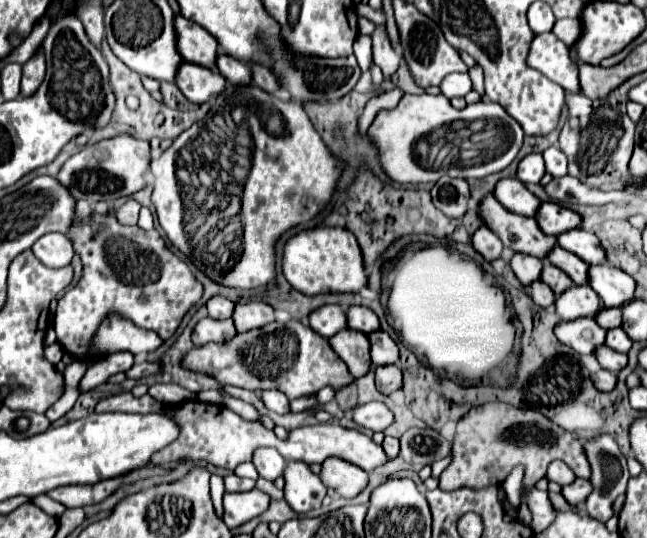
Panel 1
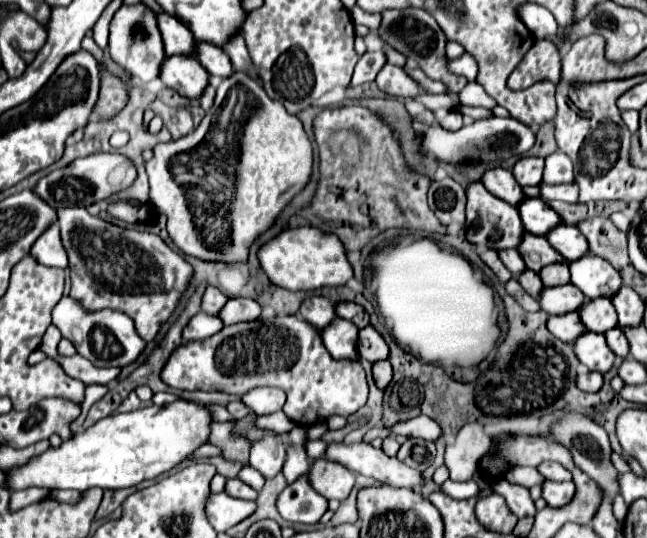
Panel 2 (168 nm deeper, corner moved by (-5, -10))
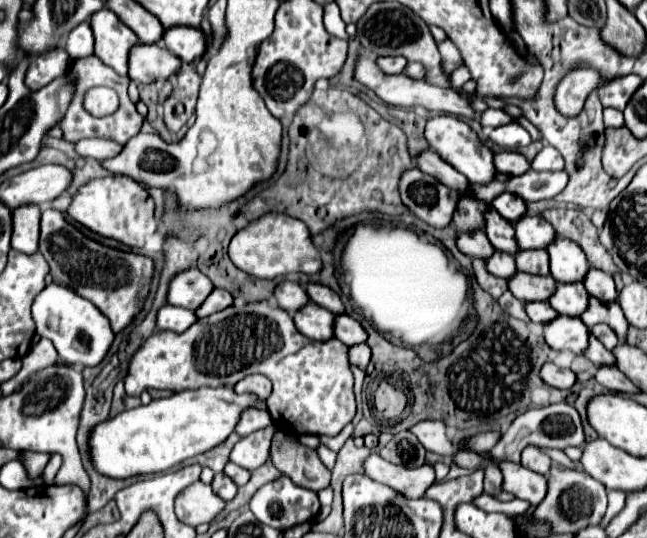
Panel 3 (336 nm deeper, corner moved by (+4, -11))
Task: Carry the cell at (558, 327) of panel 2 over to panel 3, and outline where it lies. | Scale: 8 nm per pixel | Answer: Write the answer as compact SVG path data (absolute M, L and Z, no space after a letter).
M535 301L535 303L527 303L525 309L527 309L529 319L531 319L533 323L537 323L537 325L549 323L549 321L555 319L555 315L557 315L557 311L555 311L549 303L539 303L539 301Z

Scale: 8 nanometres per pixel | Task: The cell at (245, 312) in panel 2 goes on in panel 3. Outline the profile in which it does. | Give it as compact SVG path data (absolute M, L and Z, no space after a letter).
M213 289L213 293L205 299L205 303L195 311L197 317L213 315L215 311L223 311L227 305L233 305L233 295L223 289Z

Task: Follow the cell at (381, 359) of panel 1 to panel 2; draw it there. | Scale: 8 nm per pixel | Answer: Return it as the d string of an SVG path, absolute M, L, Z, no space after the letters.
M372 326L358 330L356 350L358 350L358 356L366 358L368 362L376 362L378 358L388 358L388 352L390 352L384 338Z

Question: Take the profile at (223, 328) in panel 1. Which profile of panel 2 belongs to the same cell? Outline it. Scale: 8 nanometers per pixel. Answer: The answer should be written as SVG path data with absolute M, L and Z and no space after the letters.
M198 312L196 316L190 318L186 328L182 330L182 340L190 342L196 338L208 338L208 336L216 334L216 330L220 330L220 326L224 326L224 324L218 316L208 316L204 312Z

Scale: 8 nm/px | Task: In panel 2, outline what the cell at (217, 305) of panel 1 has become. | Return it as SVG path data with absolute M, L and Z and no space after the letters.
M206 286L204 296L202 296L202 312L216 316L220 312L220 308L226 304L226 296L216 288L216 286Z

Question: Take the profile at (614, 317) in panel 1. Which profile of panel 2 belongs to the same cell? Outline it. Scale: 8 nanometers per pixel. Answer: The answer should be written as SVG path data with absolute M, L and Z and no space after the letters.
M608 298L586 300L578 308L578 314L580 314L580 322L586 326L586 330L592 330L592 332L604 334L606 330L618 326L616 310L612 310L612 302Z

